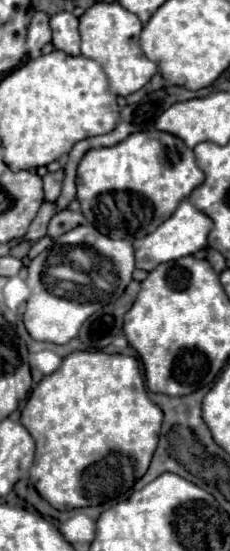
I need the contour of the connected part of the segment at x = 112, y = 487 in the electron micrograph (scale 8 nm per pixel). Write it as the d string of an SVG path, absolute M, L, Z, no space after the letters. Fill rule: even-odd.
M71 352L57 372L45 376L33 388L29 402L21 412L21 424L29 430L37 444L31 466L31 482L41 498L55 510L73 510L123 500L149 468L151 456L157 448L161 422L163 412L149 400L139 364L133 356Z

